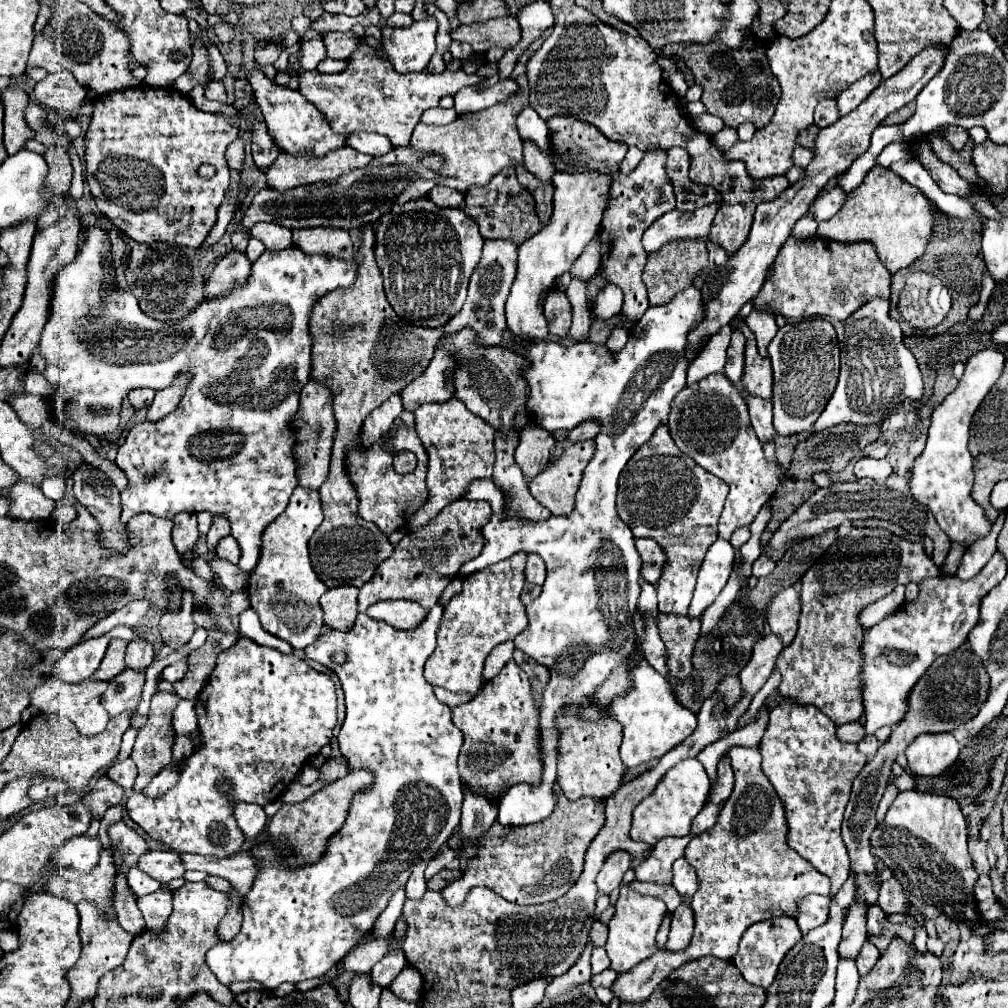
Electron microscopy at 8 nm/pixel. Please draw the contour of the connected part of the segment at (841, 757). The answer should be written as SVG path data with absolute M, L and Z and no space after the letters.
M783 700L771 710L769 726L759 744L763 770L785 808L789 848L829 876L831 896L835 896L849 878L849 856L841 840L841 822L849 802L851 782L867 762L867 756L863 756L855 744L839 742L835 730L837 726L819 708L797 706L791 700Z

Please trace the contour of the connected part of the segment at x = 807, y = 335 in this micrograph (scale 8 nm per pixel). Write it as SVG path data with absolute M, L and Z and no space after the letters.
M817 318L797 324L785 324L779 328L777 336L769 344L769 360L773 364L773 420L775 420L775 432L779 436L791 438L801 432L811 432L815 420L823 412L829 396L833 394L833 388L837 386L839 376L839 344L837 334L831 322Z

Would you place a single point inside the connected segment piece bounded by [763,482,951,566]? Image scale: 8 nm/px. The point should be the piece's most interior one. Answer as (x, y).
(828, 507)

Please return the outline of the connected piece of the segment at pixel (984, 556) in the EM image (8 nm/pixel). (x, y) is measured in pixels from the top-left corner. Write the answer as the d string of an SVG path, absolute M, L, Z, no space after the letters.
M999 510L999 516L997 516L997 520L995 520L995 524L991 528L991 534L967 548L967 552L965 552L965 556L963 556L961 564L959 564L959 570L957 570L957 576L961 580L973 578L987 564L987 560L995 554L995 540L997 540L997 534L1003 528L1005 514L1007 514L1005 510Z

